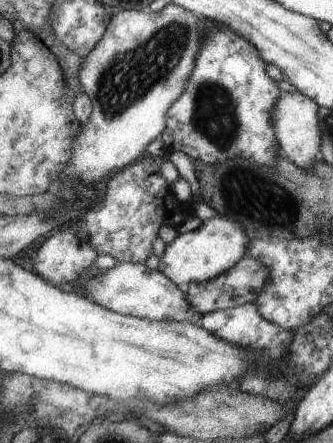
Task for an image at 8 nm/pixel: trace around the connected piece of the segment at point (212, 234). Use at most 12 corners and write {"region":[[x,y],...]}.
{"region":[[216,214],[165,248],[158,269],[181,288],[247,255],[244,222]]}

